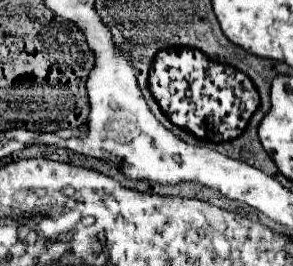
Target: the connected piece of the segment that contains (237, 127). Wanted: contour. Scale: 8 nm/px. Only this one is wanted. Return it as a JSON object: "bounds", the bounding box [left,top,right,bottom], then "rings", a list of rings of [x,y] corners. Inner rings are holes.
{"bounds":[149,47,259,143],"rings":[[[169,47],[155,55],[153,73],[149,73],[149,89],[163,113],[175,125],[213,143],[239,137],[259,105],[259,93],[243,71],[221,65],[211,57],[207,59],[205,53],[189,47]]]}

